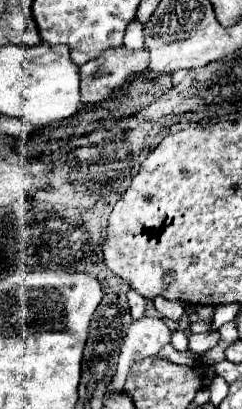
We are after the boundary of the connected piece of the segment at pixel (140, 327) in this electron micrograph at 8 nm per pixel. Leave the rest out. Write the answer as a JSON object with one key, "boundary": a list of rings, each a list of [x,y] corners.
{"boundary":[[[140,317],[136,319],[126,333],[126,339],[118,355],[118,371],[114,375],[114,387],[122,389],[126,373],[132,363],[156,355],[166,343],[170,343],[170,329],[158,317]]]}

